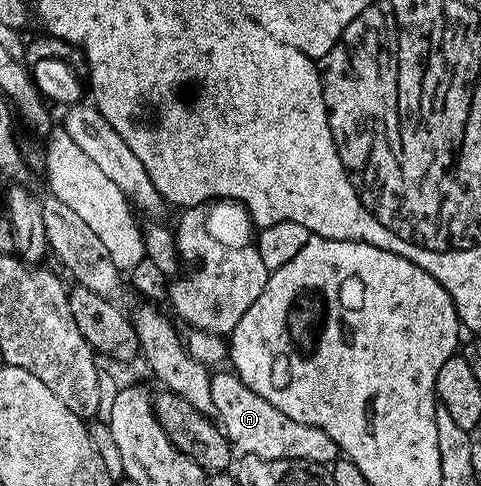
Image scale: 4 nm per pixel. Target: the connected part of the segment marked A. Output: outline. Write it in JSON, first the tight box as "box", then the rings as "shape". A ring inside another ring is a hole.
{"box":[211,370,340,465],"shape":[[[230,370],[222,371],[212,374],[211,396],[214,412],[219,413],[218,422],[230,439],[232,448],[238,449],[244,455],[256,454],[271,459],[311,459],[314,463],[324,465],[334,464],[340,458],[339,446],[333,441],[333,437],[329,437],[329,433],[301,421],[293,421],[293,417],[285,417],[285,413],[269,405],[265,397],[257,397],[257,393],[244,385],[238,375]]]}

